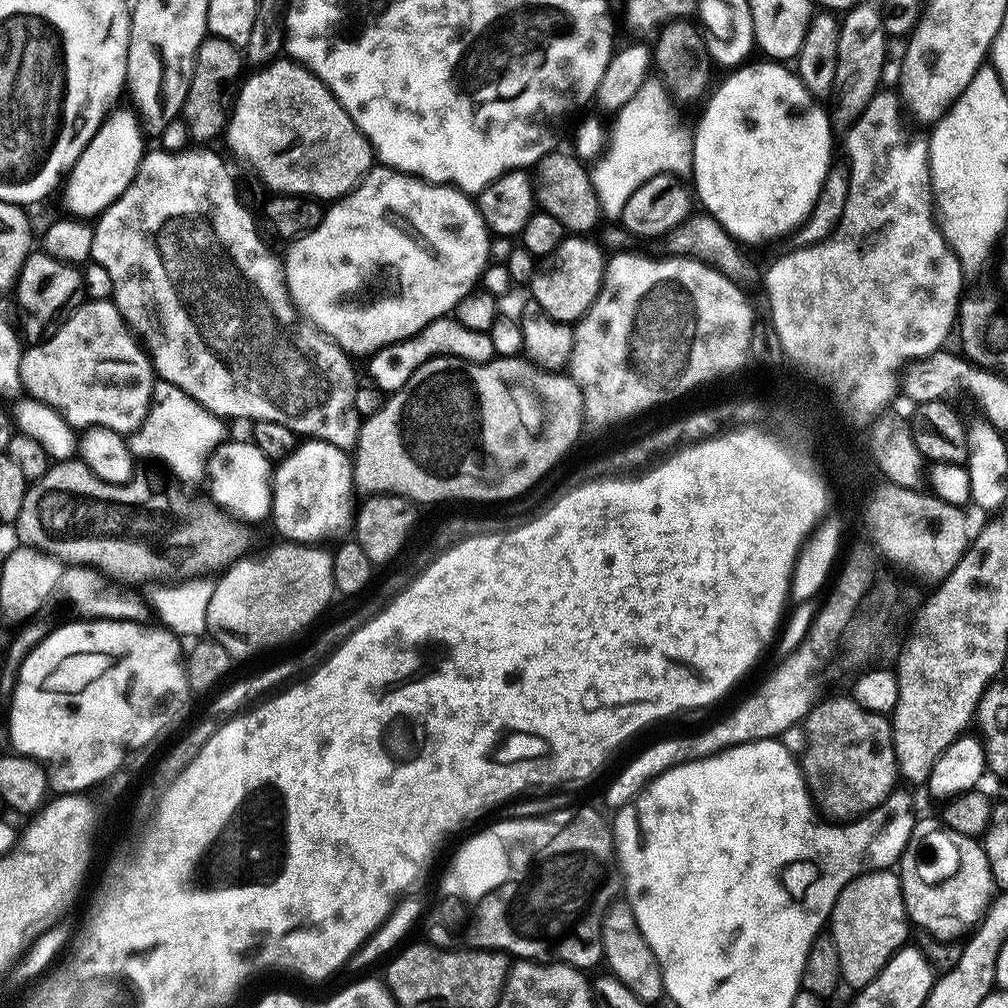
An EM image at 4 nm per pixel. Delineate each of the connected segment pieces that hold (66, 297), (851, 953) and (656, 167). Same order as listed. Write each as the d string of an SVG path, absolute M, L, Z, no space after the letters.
M36 250L26 258L16 278L15 296L16 308L20 311L18 328L23 339L29 345L41 344L58 334L58 330L72 316L72 311L85 303L84 277L77 265L68 264L56 256L47 256L42 250Z
M865 870L852 879L838 894L830 917L830 935L838 950L841 981L845 985L849 984L852 990L865 988L879 974L882 966L886 966L888 959L909 943L908 928L910 929L908 912L904 909L900 877L895 871Z
M646 82L638 94L615 113L616 125L611 125L607 152L599 159L600 165L591 169L601 213L613 222L619 221L625 202L642 182L661 174L684 174L692 167L692 136L679 132L668 104L663 85Z

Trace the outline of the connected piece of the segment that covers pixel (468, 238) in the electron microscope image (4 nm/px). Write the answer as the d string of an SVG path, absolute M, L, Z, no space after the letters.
M387 166L373 167L348 195L340 197L325 211L317 228L305 232L303 236L296 237L287 245L288 253L282 256L282 267L284 269L284 284L288 288L288 299L292 301L297 313L307 323L320 329L339 348L343 348L353 357L367 357L380 348L385 348L388 344L418 334L418 330L422 330L439 316L449 315L455 309L457 302L481 283L484 270L490 263L488 258L488 241L490 239L488 227L484 224L483 218L480 217L479 207L473 201L471 204L468 200L471 199L459 188L429 184L427 180L421 180L418 176L410 176L407 172L397 172L396 169Z

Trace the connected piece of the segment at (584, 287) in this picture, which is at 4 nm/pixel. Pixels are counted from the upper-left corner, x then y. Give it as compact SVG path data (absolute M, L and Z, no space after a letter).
M584 234L565 235L563 242L550 255L543 257L536 265L530 281L531 299L542 306L550 318L572 324L583 318L590 306L598 298L600 288L604 285L604 265L606 252Z

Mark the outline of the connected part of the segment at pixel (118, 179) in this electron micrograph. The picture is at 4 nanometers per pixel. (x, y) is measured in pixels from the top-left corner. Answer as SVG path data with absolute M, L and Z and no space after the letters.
M117 107L109 111L99 130L82 150L78 162L66 177L63 185L64 204L76 218L96 218L125 192L136 177L136 171L146 151L146 132L142 121L131 107Z

